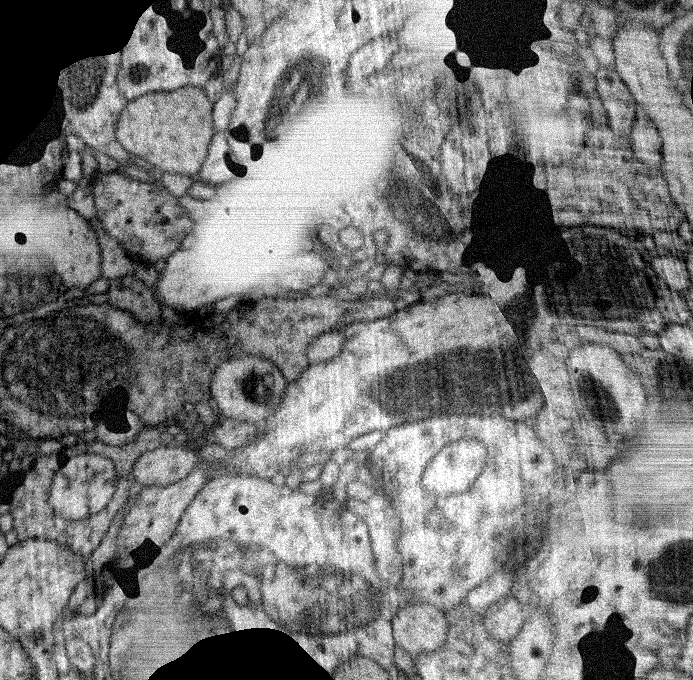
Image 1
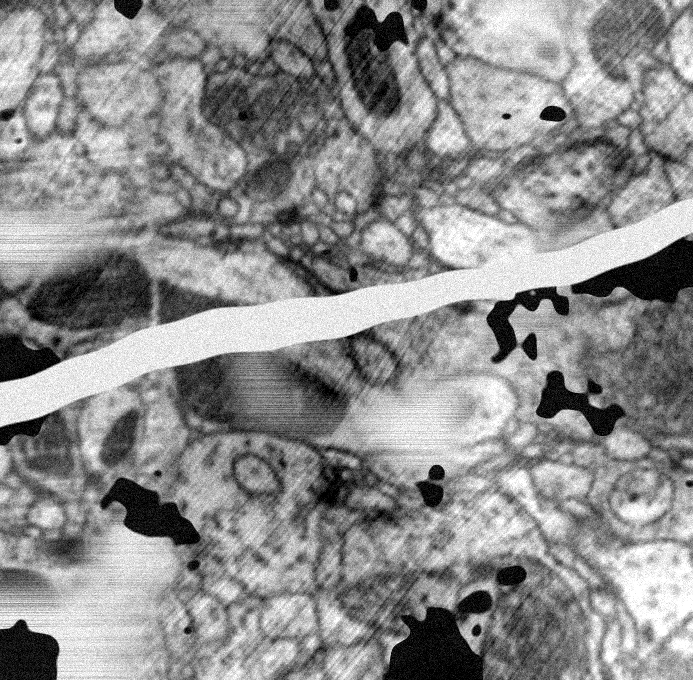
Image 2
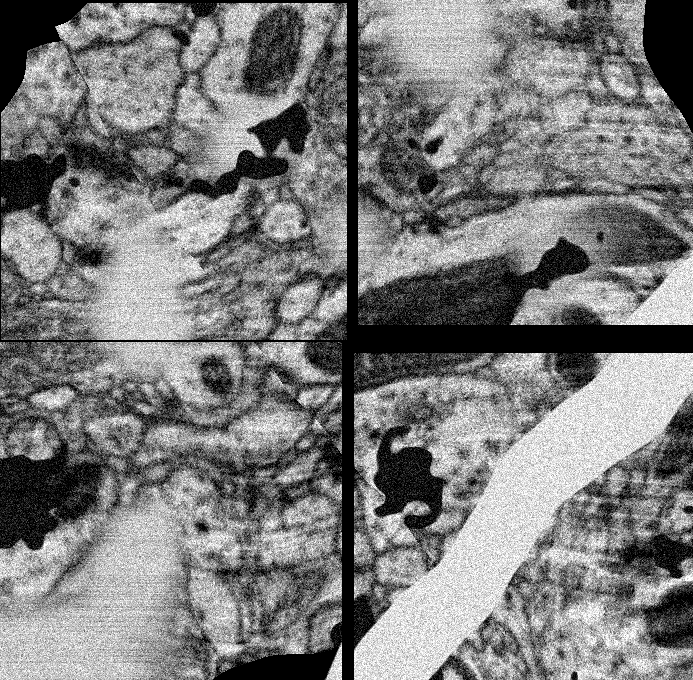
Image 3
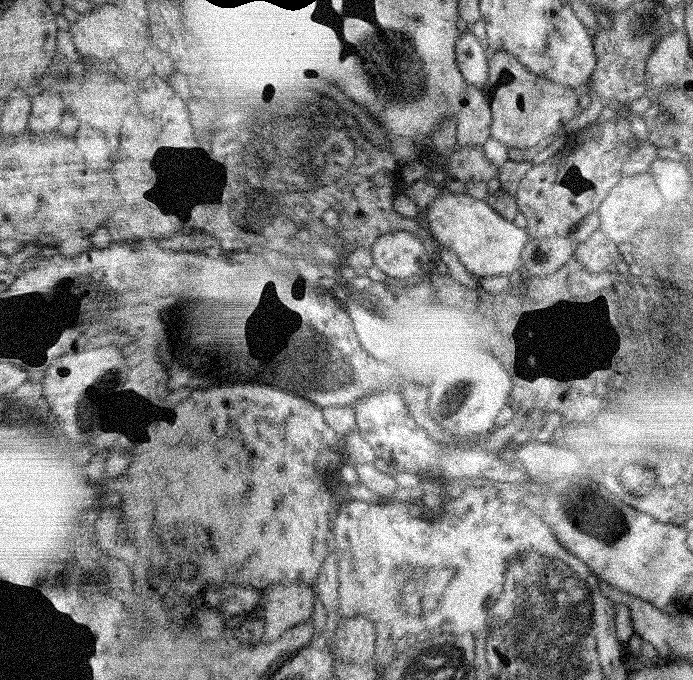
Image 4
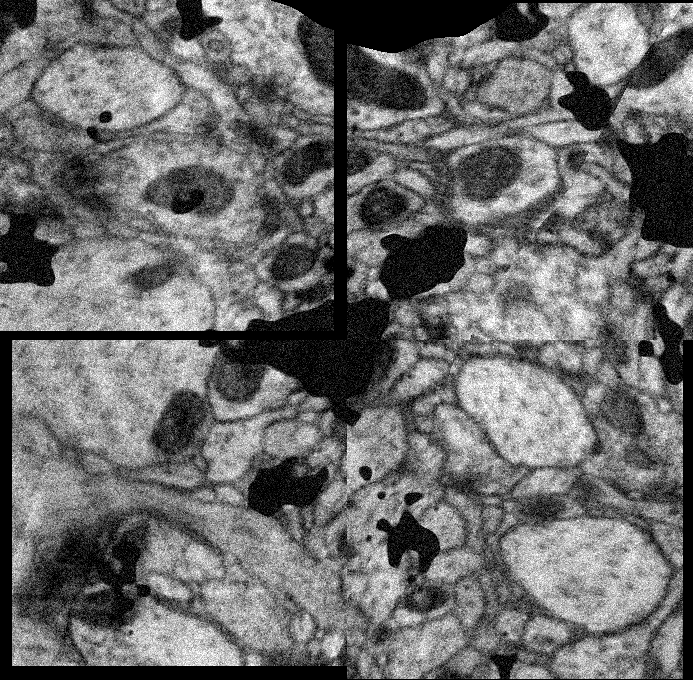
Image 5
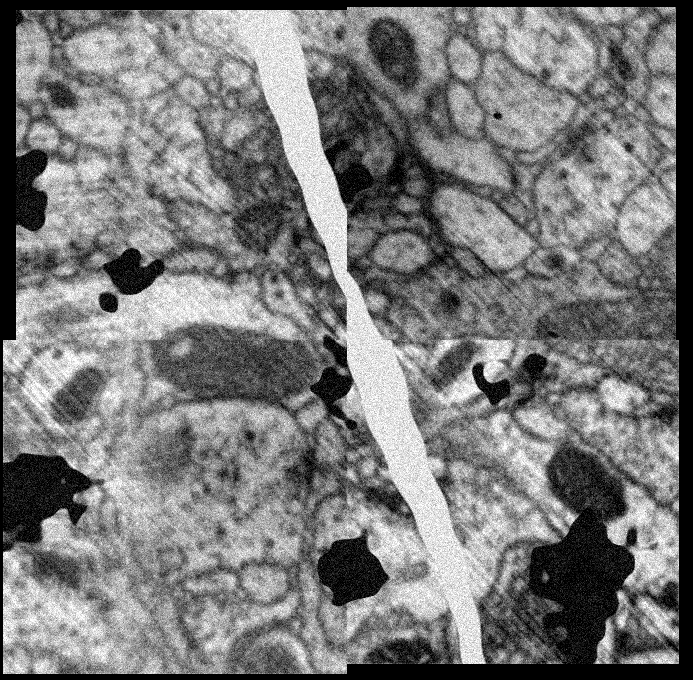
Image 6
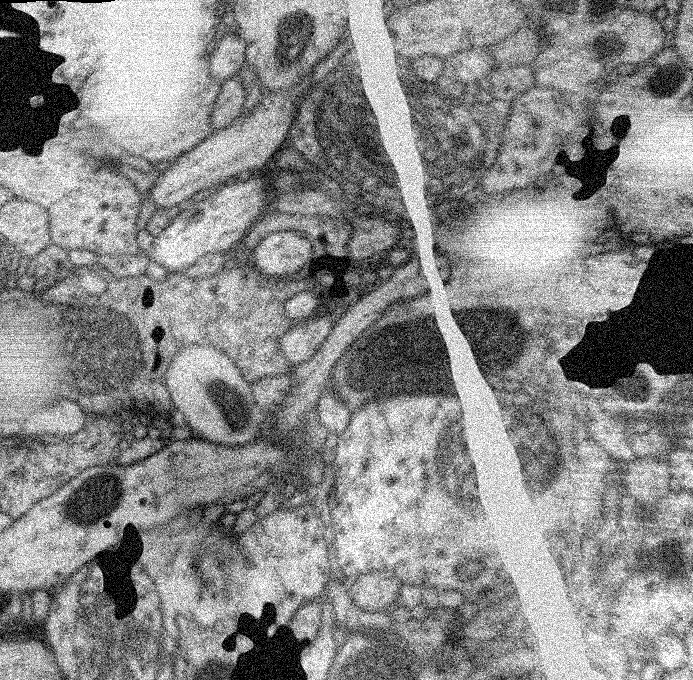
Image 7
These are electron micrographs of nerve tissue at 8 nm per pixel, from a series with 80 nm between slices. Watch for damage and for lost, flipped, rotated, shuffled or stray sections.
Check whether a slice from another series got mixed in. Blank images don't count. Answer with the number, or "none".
5

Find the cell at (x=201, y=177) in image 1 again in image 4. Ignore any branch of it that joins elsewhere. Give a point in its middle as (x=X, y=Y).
(x=473, y=120)

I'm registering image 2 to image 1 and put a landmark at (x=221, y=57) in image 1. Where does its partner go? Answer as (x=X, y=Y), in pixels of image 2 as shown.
(x=435, y=25)

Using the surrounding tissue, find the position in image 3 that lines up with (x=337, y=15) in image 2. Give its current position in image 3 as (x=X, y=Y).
(x=311, y=11)

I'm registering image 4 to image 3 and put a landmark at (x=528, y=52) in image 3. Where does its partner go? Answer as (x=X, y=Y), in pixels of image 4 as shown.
(x=124, y=92)

